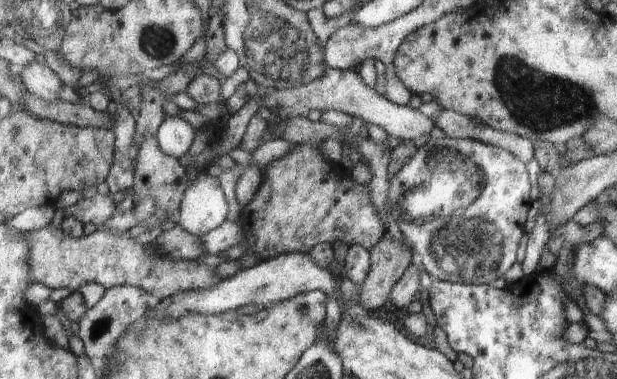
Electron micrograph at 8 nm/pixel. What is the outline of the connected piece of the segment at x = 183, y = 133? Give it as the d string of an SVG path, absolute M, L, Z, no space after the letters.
M167 117L167 120L159 126L155 137L166 154L180 159L190 150L194 142L195 130L182 118Z

